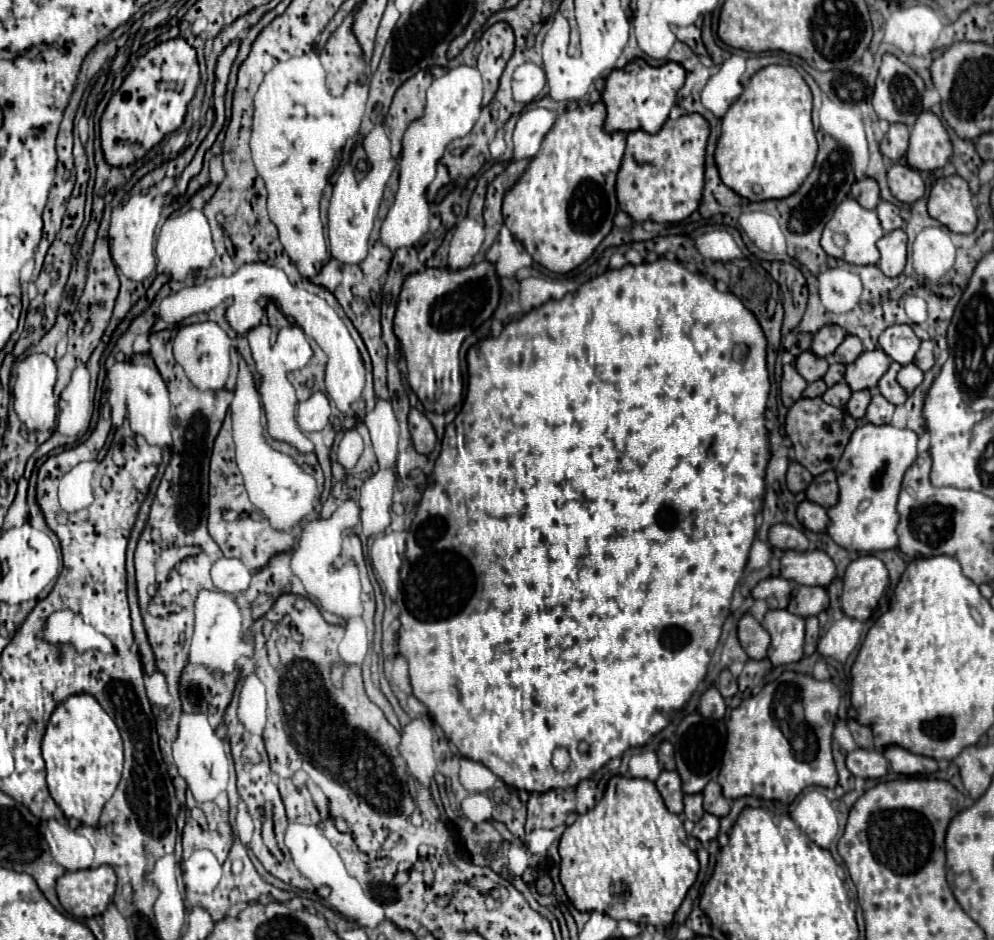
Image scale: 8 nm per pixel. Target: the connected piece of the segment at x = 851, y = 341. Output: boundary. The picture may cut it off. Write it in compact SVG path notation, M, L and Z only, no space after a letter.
M846 335L846 339L842 341L842 345L838 345L838 349L832 353L832 359L838 363L852 363L858 359L858 355L864 351L862 341L856 335Z

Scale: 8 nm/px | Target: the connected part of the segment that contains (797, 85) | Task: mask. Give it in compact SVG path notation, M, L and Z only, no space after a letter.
M768 65L744 87L744 93L722 117L716 165L722 181L748 201L784 199L810 175L818 153L812 127L812 93L790 65Z

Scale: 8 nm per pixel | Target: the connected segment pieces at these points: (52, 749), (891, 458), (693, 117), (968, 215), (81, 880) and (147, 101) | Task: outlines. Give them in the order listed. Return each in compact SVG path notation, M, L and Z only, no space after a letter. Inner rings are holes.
M72 695L52 713L42 741L42 755L48 771L48 789L56 805L66 817L94 827L122 775L124 753L116 723L92 695Z
M864 423L856 427L856 431L850 437L850 443L846 445L846 451L836 467L838 475L838 485L840 485L840 499L836 507L828 509L830 525L828 525L828 535L844 549L848 551L858 551L858 553L874 553L874 551L886 551L886 549L896 549L898 545L898 535L896 535L896 525L898 525L898 511L896 511L896 501L902 485L904 473L910 469L910 465L916 461L916 433L910 429L898 429L894 425L872 425ZM862 503L868 503L866 509L860 509Z
M688 113L678 119L668 119L656 135L650 135L642 129L628 133L628 145L616 181L616 195L618 195L620 209L638 223L648 219L656 223L676 223L690 217L700 207L702 201L708 135L710 135L710 125L698 113Z
M960 175L942 177L934 183L928 197L928 213L952 233L972 233L978 223L970 187Z
M110 865L64 873L56 885L60 905L76 919L102 915L116 891L116 873Z
M182 37L164 41L140 57L122 87L112 95L100 119L100 137L106 163L112 167L128 167L158 145L164 135L176 131L184 121L186 105L194 97L198 83L200 69L196 51Z

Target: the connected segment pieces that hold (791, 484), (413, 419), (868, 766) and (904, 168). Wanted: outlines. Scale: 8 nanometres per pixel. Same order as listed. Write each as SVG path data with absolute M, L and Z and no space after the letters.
M792 461L790 467L788 467L788 473L786 473L786 485L792 493L800 493L800 491L806 491L806 487L812 483L812 475L800 467L800 463Z
M410 409L410 435L418 453L432 453L436 445L436 433L432 423L418 409Z
M854 749L846 757L848 769L864 779L880 779L888 771L888 759L876 749Z
M892 165L888 169L888 185L890 191L894 193L894 197L902 203L914 203L920 197L924 197L924 181L920 177L920 173L908 165Z

